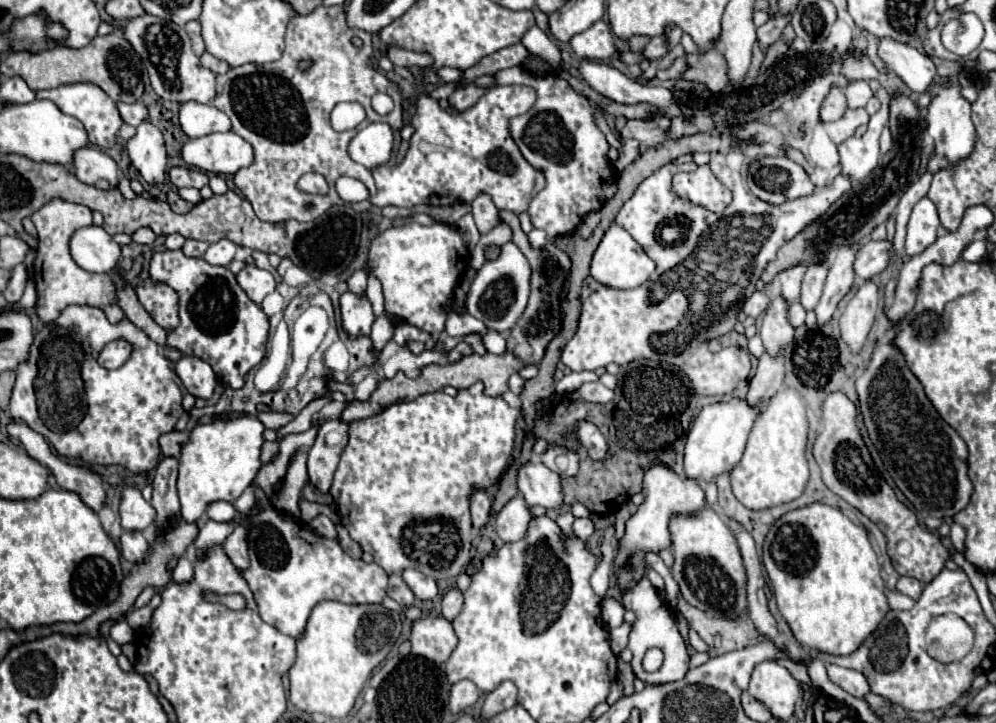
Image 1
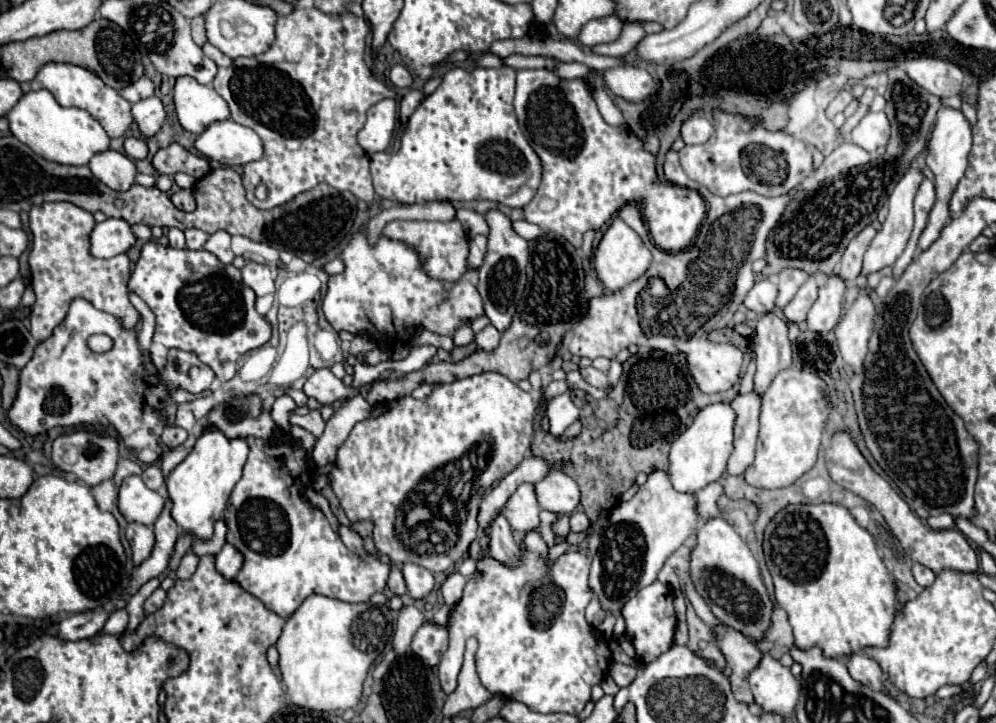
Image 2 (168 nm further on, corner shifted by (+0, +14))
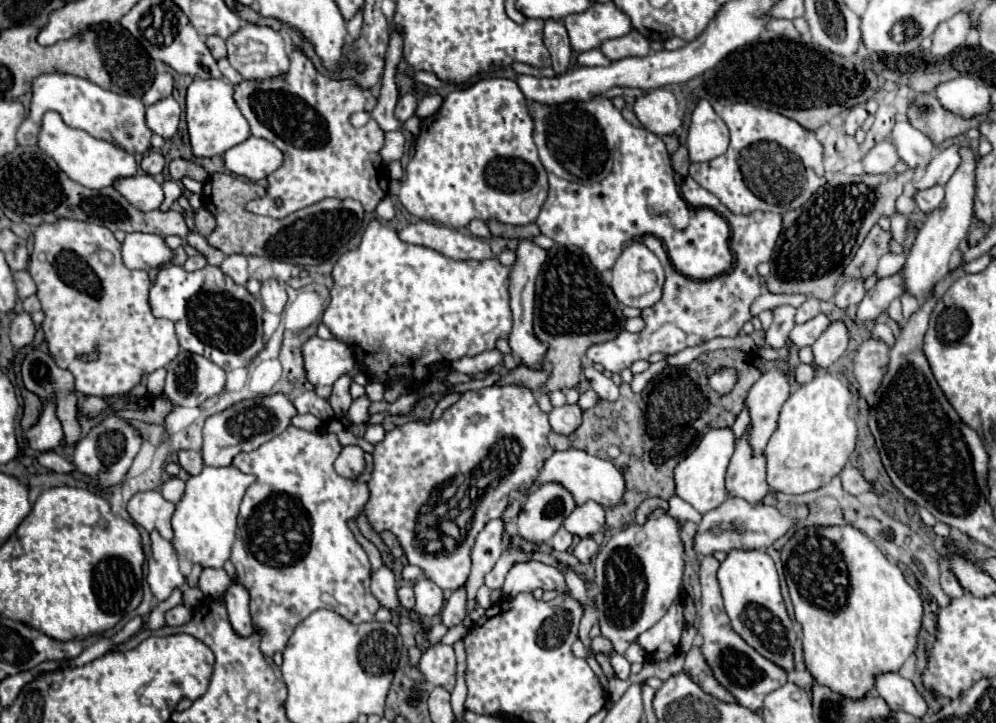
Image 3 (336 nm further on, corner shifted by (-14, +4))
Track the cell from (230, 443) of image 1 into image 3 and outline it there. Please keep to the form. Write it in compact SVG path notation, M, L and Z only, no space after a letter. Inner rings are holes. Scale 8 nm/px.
M204 466L204 470L198 476L190 476L186 482L186 494L172 516L174 550L192 564L200 564L202 568L222 568L222 564L232 554L240 502L244 498L246 488L254 480L256 478L252 474L244 474L234 466Z

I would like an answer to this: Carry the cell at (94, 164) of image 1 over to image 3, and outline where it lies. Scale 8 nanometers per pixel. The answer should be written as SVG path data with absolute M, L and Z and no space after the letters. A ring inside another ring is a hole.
M138 174L134 178L122 178L116 182L116 190L138 210L152 212L164 202L162 186L150 174Z

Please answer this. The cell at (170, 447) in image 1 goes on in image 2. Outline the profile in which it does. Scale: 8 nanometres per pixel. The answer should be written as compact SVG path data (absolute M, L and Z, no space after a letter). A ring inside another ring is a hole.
M164 426L164 432L162 432L162 442L168 446L168 448L176 448L180 446L184 440L188 438L188 432L184 428L178 428L178 426Z

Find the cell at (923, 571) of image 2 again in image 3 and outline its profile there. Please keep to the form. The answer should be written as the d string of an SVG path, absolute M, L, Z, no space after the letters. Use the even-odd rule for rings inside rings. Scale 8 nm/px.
M942 570L942 576L940 576L940 584L942 584L942 590L950 596L950 598L958 598L964 594L964 588L960 586L956 574L952 574L952 570Z

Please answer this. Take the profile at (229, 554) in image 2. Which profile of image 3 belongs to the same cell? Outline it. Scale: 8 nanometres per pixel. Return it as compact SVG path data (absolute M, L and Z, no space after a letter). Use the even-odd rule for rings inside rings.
M232 582L224 596L226 608L228 608L228 620L238 636L250 636L252 634L252 620L250 620L250 608L248 608L248 592L240 582Z

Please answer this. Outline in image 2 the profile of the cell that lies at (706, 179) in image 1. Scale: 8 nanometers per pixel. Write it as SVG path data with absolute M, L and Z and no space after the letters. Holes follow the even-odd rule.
M714 112L712 122L716 132L706 144L684 146L678 154L688 178L700 182L716 196L730 196L744 190L752 190L762 196L780 196L794 190L802 178L810 176L814 170L812 154L802 140L796 140L784 132L768 132L762 124L754 124L734 114Z

